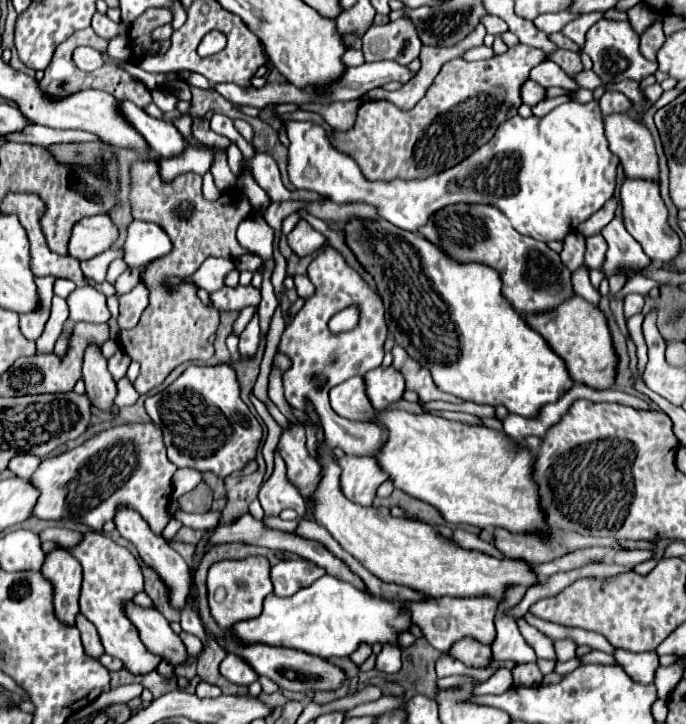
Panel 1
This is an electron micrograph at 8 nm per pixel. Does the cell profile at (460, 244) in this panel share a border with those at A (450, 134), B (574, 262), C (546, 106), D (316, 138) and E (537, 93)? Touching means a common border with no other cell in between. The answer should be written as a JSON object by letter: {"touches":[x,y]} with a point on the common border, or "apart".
{"A":"apart","B":{"touches":[563,263]},"C":"apart","D":{"touches":[493,206]},"E":"apart"}

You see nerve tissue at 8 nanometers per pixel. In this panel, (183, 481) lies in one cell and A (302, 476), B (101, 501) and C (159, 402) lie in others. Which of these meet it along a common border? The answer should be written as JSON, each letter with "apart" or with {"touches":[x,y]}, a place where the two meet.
{"A":"apart","B":{"touches":[172,486]},"C":{"touches":[194,469]}}

